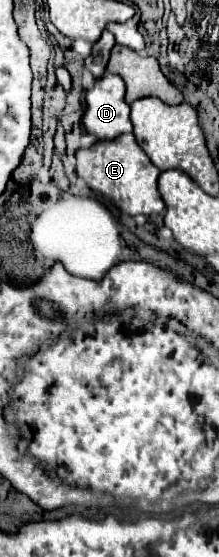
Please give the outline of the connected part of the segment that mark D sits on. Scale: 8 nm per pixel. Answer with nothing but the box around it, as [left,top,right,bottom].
[84,73,132,139]

